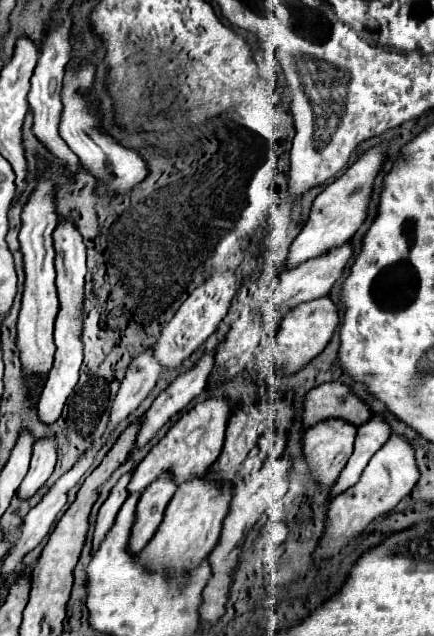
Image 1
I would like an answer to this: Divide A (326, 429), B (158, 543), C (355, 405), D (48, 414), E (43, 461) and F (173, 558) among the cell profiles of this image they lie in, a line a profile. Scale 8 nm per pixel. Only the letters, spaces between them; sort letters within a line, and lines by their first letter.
A
B F
C
D
E

